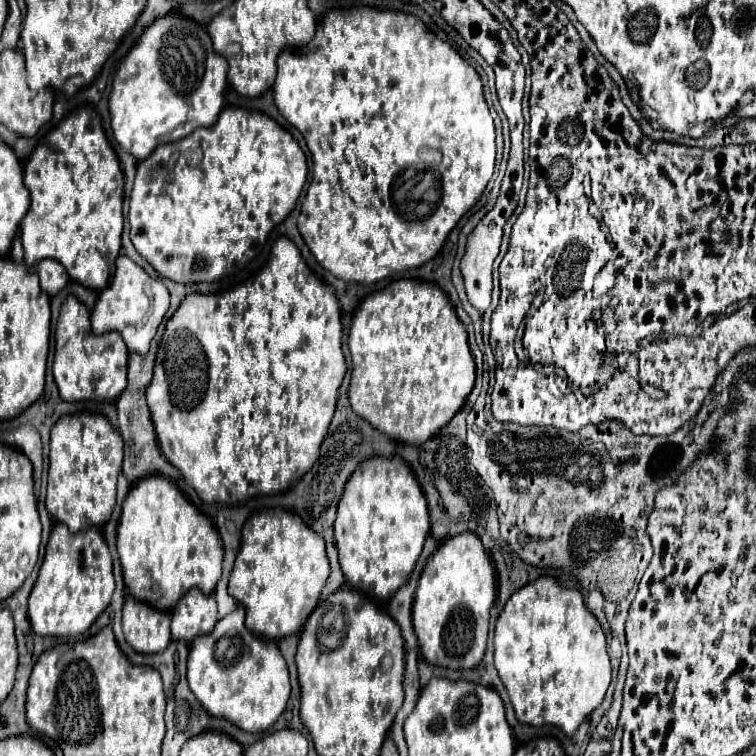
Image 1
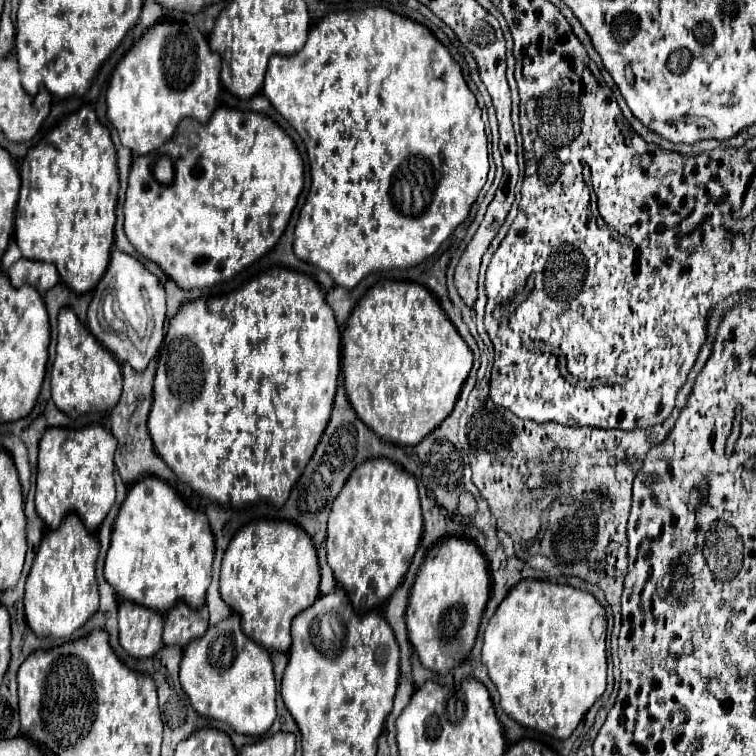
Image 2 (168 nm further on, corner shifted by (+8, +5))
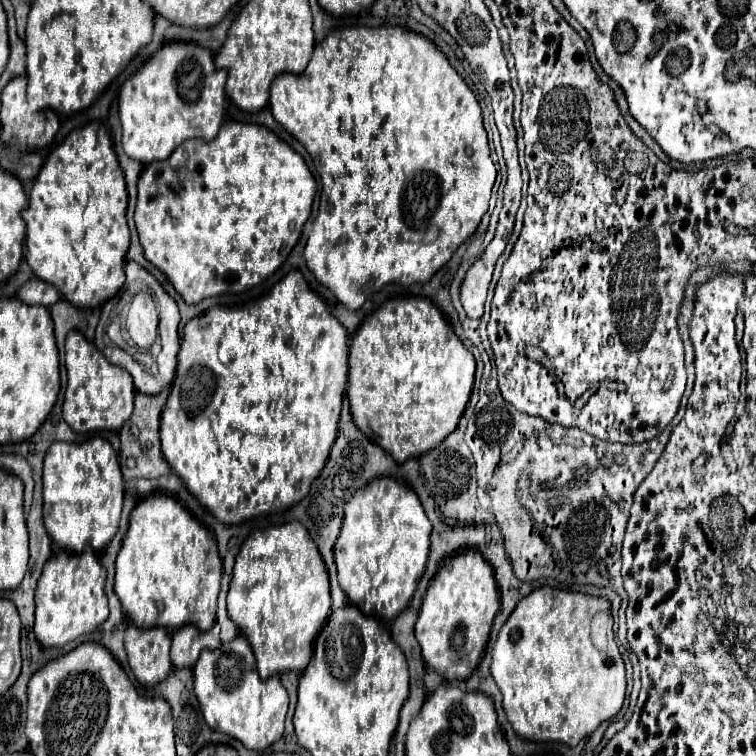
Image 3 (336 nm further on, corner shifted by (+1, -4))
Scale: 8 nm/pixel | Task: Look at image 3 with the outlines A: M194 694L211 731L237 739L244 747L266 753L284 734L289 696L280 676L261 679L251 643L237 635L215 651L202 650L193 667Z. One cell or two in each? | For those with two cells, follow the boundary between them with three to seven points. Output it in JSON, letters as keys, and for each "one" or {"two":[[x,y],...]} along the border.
{"A":"one"}

